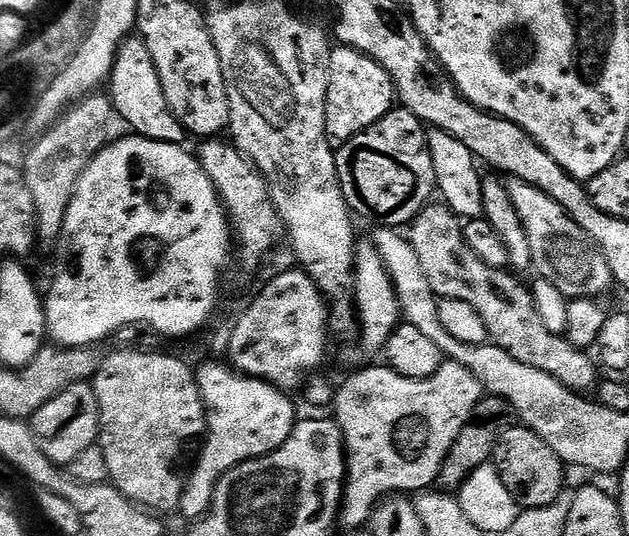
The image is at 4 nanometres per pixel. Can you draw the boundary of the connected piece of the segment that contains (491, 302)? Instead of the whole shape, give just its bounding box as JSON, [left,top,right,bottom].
[403,203,598,394]

